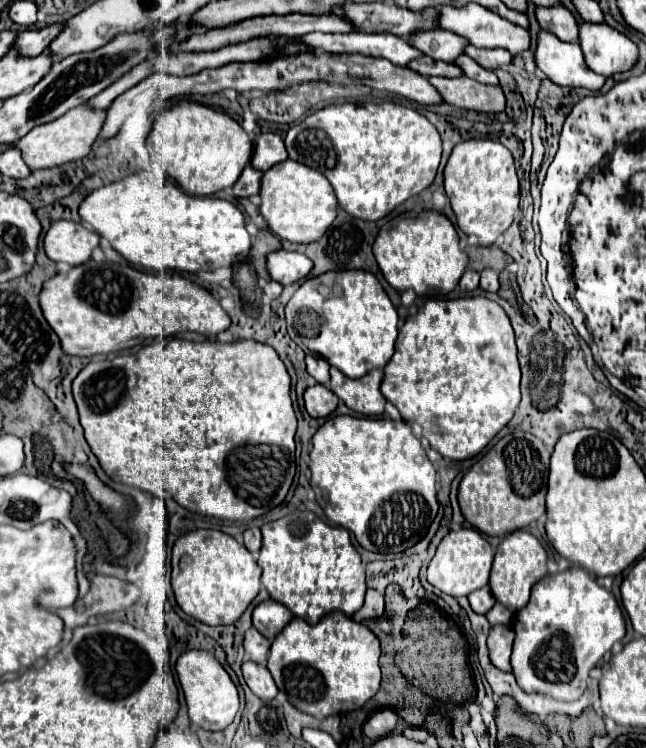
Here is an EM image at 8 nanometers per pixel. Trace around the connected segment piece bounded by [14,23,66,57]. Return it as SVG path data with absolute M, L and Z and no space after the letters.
M52 23L42 29L26 29L18 35L14 47L24 57L36 57L50 47L52 39L56 39L62 33L62 27L66 27L66 23Z

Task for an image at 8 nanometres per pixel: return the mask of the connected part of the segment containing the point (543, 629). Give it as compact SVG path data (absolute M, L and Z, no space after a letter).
M570 567L556 575L546 575L532 587L530 601L524 609L514 615L514 649L512 649L512 673L518 679L518 685L526 693L550 695L558 701L576 701L582 697L588 685L588 673L598 661L610 651L610 647L620 641L626 633L622 611L614 595L600 587L594 577L582 567Z

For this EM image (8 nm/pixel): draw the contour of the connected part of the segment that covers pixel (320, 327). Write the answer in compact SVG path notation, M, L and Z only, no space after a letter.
M326 271L318 277L308 277L296 289L286 305L286 329L290 339L306 355L320 355L338 371L346 373L352 379L358 379L372 369L382 369L394 355L394 343L398 337L398 313L384 293L380 281L370 271Z

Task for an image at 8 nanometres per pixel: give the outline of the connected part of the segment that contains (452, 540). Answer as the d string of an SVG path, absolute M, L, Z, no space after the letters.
M462 527L458 531L450 531L440 541L436 555L432 557L432 561L428 565L428 583L452 597L470 595L472 591L480 589L482 585L488 585L492 557L494 557L494 553L492 553L490 543L476 529Z

